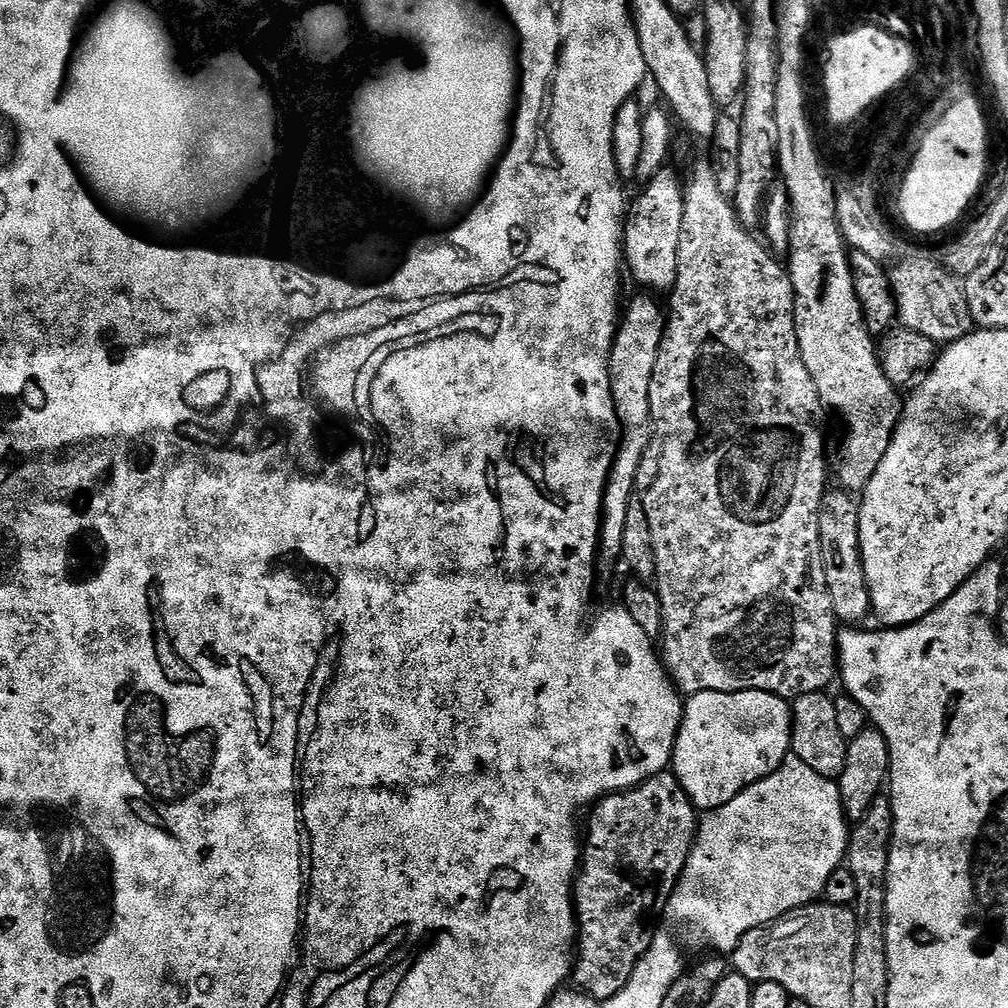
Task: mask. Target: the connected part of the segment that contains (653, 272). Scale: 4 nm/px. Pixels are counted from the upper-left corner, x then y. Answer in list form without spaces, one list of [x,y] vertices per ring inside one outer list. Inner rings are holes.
[[[670,166],[660,168],[644,185],[642,194],[625,219],[622,258],[633,278],[650,292],[671,291],[677,280],[678,234],[684,209],[683,183]]]

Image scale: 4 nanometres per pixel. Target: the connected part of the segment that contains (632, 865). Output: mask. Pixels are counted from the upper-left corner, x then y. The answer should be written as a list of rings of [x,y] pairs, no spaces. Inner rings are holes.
[[[665,770],[643,780],[637,788],[629,788],[627,792],[614,792],[597,800],[591,812],[588,832],[586,828],[586,835],[582,840],[580,866],[574,881],[578,947],[574,952],[570,980],[579,991],[603,1002],[617,996],[622,986],[630,982],[634,966],[638,966],[638,962],[652,945],[664,907],[676,889],[676,883],[680,880],[696,841],[698,809],[690,802],[686,790],[682,790],[675,774]]]

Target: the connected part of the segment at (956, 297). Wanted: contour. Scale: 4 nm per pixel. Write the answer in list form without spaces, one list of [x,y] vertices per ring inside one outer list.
[[[908,256],[905,260],[898,260],[891,265],[893,268],[890,268],[890,279],[892,294],[896,298],[899,327],[917,331],[918,334],[932,339],[937,346],[953,344],[974,331],[961,281],[953,276],[939,259]]]

